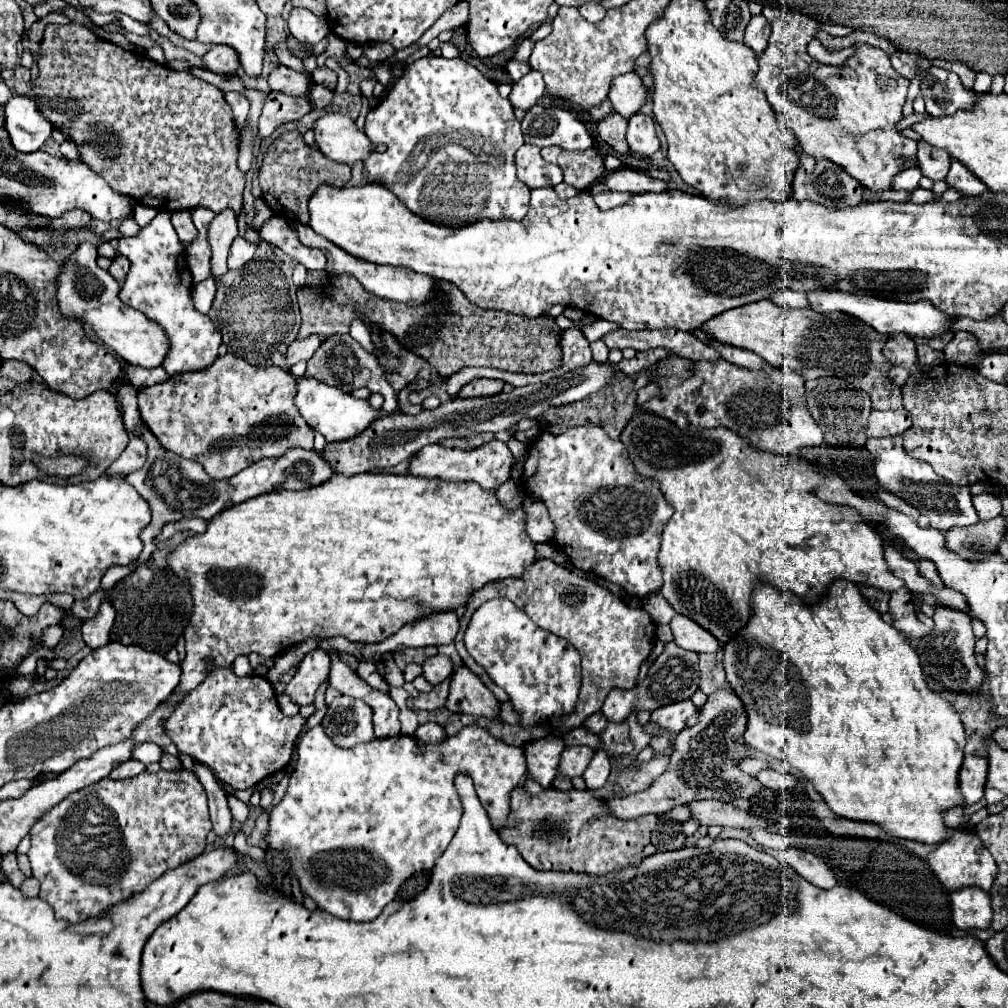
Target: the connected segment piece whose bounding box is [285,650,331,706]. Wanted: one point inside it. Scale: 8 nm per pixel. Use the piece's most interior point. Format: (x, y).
(314, 668)

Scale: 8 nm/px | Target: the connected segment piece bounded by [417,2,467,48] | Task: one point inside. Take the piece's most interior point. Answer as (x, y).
(457, 16)

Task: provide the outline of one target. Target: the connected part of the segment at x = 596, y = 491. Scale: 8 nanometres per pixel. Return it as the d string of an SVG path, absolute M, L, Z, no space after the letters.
M597 426L569 428L559 436L543 432L529 448L523 468L523 484L531 494L545 502L551 520L557 524L555 544L569 556L573 566L585 572L595 572L633 596L643 598L661 590L663 580L657 554L661 532L673 514L673 506L665 500L657 480L647 480L635 470L621 440L611 440L605 430Z

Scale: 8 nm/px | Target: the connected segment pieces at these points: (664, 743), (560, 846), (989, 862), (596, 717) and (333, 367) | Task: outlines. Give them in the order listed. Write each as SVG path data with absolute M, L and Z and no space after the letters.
M661 732L661 734L655 734L651 736L651 742L649 746L655 750L655 754L663 754L663 756L669 756L673 752L673 742L669 740L667 732Z
M515 788L511 794L511 814L509 822L499 836L503 842L519 848L521 856L535 870L563 870L563 872L587 872L587 874L605 874L617 868L625 868L629 864L639 864L643 860L643 846L649 844L649 834L655 828L655 816L639 816L633 820L621 820L613 816L605 804L593 796L591 790L543 790L541 794L523 792L523 788Z
M959 830L949 840L941 842L927 858L931 870L939 878L939 882L949 890L961 890L965 886L977 886L989 894L989 888L993 886L993 880L997 878L997 864L991 856L991 852L981 844L979 836L973 830Z
M599 711L588 717L584 721L583 727L591 732L599 733L606 728L607 724L609 724L609 721L603 716L602 712Z
M333 334L329 336L321 348L313 354L313 358L307 362L305 378L315 378L319 382L325 382L329 386L341 388L343 392L353 392L361 386L367 386L371 392L379 392L385 398L385 412L393 414L397 410L397 394L391 388L391 384L385 378L385 370L381 364L377 364L377 358L361 348L357 340L353 340L349 334Z

